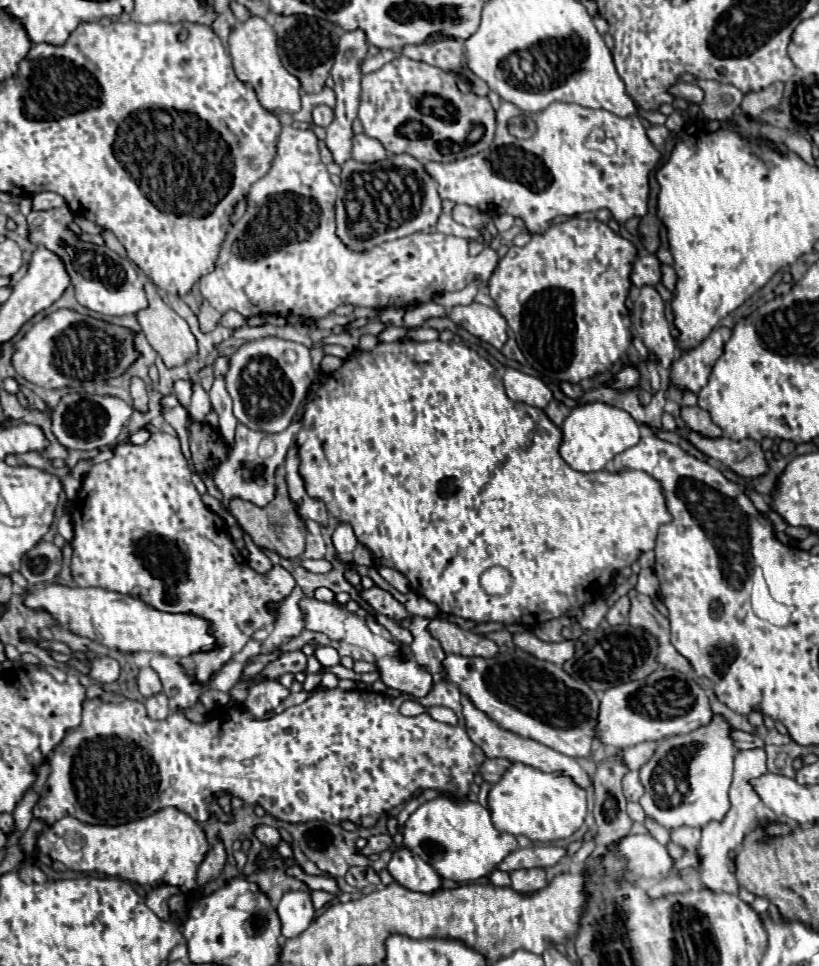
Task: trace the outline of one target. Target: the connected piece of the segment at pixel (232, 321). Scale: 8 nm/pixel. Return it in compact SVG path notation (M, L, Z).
M227 311L223 317L221 317L221 325L225 327L231 327L231 329L239 329L245 325L245 317L235 313L235 311Z

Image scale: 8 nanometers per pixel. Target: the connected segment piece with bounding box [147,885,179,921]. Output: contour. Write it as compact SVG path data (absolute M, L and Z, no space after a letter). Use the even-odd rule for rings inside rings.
M159 885L147 895L147 907L163 921L169 921L169 907L167 901L171 895L179 894L179 889L169 887L169 885Z

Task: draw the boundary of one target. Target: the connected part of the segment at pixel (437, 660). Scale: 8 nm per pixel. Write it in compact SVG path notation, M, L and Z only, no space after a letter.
M413 617L409 631L413 633L413 643L409 645L413 659L427 669L427 673L431 673L433 683L439 683L441 679L447 677L445 669L443 669L443 659L445 653L441 649L441 643L435 641L429 633L427 633L427 623L429 619L421 619L421 617Z

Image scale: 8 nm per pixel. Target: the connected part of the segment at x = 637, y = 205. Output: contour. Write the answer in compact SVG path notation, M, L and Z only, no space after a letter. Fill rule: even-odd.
M501 101L501 107L497 109L497 131L489 149L451 163L427 163L425 169L437 181L441 199L449 199L453 203L465 203L489 215L501 215L507 211L513 217L521 217L525 221L527 231L535 235L545 233L551 227L551 221L559 215L573 217L587 211L609 209L611 217L619 225L625 225L625 221L633 217L645 217L649 201L649 173L655 169L659 161L661 153L649 141L645 127L637 115L623 119L605 109L587 109L571 103L553 103L543 111L529 113L519 109L517 105L511 105L509 101ZM515 115L527 115L535 121L537 131L533 137L517 139L507 131L507 121ZM595 125L603 125L607 135L615 139L617 151L613 155L603 155L601 151L587 149L583 145L587 133Z

